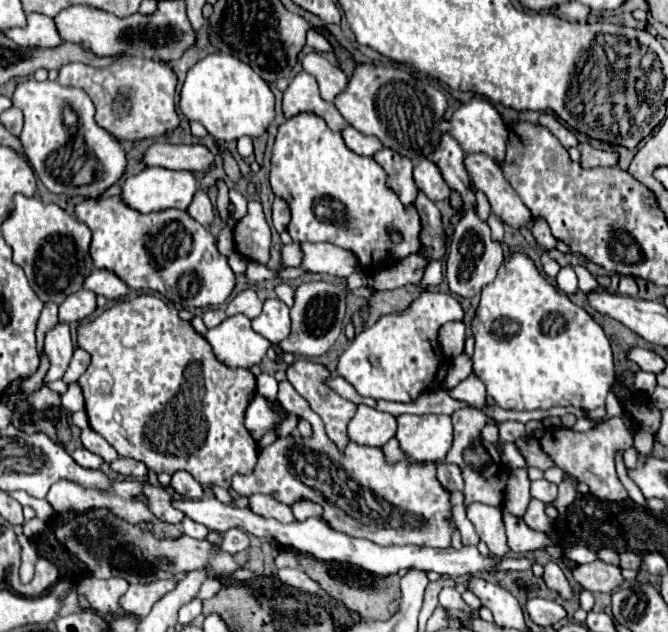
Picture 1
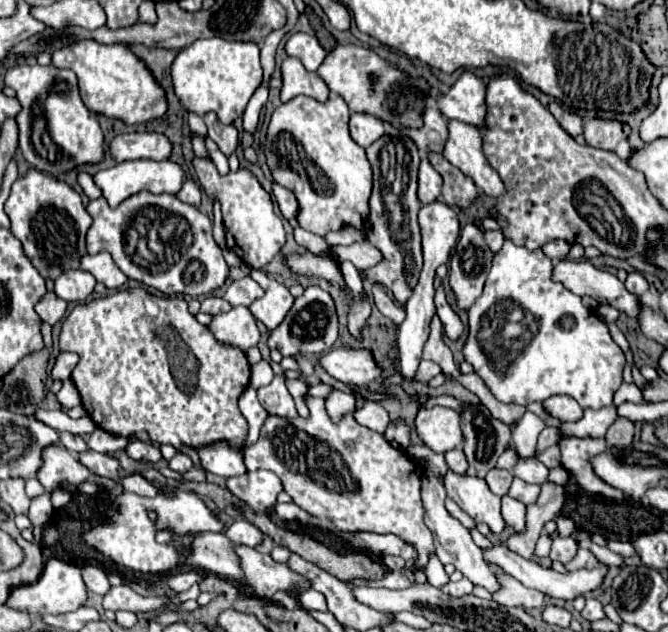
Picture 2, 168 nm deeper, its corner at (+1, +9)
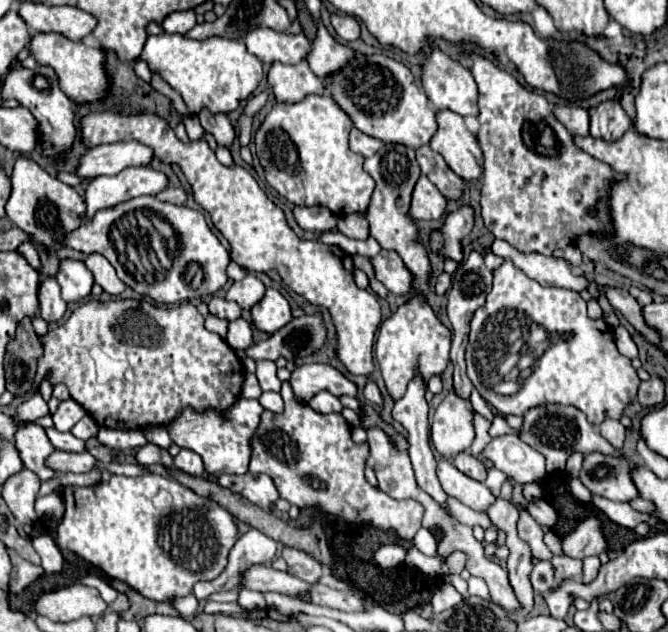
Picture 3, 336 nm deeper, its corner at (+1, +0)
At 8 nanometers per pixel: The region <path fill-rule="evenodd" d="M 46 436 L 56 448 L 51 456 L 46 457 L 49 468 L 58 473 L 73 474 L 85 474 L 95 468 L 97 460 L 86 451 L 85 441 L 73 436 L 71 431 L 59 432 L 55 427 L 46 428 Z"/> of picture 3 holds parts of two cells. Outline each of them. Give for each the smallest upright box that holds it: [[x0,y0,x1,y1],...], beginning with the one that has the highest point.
[[46,427,86,453],[46,450,97,474]]

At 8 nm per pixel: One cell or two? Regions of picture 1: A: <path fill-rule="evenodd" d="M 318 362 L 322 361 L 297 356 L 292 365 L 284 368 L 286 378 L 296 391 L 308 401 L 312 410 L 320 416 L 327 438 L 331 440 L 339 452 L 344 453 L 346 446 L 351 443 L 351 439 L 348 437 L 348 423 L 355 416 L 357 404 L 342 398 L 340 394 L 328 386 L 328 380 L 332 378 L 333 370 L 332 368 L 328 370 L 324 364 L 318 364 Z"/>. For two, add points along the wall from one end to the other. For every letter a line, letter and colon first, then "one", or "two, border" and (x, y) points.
A: one

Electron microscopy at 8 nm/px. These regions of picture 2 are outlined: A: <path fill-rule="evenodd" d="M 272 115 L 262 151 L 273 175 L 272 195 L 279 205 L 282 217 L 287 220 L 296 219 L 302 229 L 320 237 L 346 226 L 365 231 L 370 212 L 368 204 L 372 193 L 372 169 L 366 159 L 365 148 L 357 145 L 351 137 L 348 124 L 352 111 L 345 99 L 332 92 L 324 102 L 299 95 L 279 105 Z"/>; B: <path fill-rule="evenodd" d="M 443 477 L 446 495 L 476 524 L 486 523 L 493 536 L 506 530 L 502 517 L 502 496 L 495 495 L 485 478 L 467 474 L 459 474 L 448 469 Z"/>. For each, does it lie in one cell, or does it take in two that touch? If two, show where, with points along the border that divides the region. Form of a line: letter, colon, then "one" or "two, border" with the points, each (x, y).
A: two, border (272, 182), (284, 186), (294, 195), (298, 202), (296, 218)
B: one

